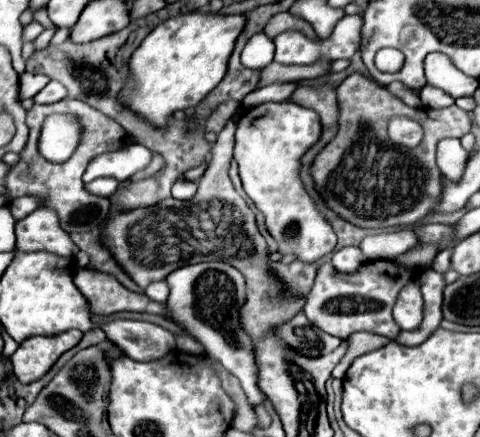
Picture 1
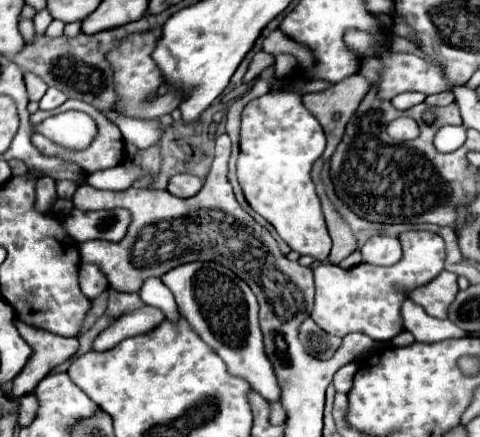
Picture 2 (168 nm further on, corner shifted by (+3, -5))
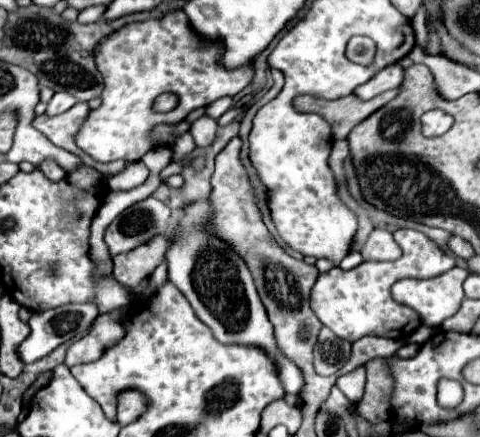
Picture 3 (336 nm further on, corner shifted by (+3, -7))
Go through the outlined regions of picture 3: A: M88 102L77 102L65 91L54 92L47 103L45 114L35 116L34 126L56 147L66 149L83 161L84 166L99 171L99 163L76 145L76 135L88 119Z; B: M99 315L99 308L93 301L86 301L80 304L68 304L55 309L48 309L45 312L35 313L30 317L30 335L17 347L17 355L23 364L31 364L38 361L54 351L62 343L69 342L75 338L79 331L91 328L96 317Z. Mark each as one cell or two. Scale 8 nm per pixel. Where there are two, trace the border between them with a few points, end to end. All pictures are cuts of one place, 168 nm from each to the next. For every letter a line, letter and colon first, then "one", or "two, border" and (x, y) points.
A: two, border (78, 102), (58, 114), (45, 114)
B: one

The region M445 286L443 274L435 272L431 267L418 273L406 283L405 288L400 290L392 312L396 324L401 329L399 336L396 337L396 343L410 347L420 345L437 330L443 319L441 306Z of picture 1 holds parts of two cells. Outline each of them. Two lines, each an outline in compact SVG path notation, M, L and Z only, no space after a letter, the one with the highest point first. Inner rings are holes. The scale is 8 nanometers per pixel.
M430 267L417 275L423 296L423 320L414 330L400 331L395 340L396 343L410 347L425 342L432 332L437 330L443 319L441 306L443 290L446 286L443 274L435 272Z
M418 275L407 282L405 288L400 290L393 307L392 315L401 331L418 328L423 320L423 296Z

